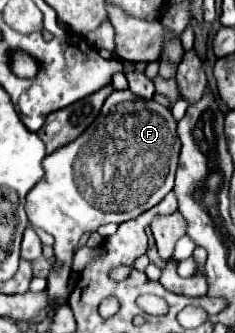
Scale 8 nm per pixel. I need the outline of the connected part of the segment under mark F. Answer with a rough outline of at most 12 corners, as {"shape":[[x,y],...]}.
{"shape":[[113,90],[27,194],[69,278],[85,232],[171,192],[169,108]]}

